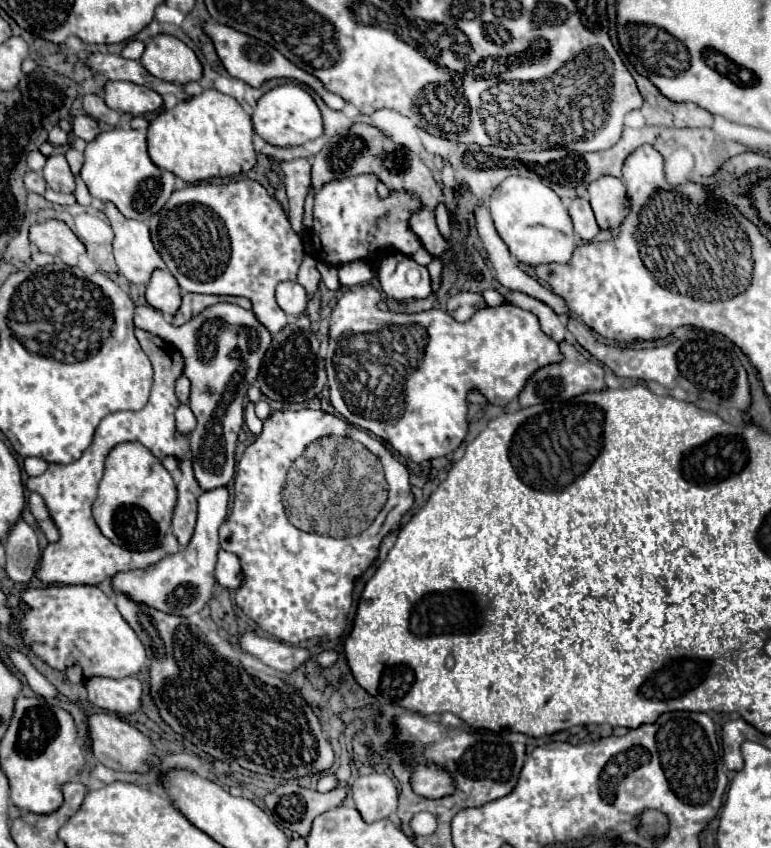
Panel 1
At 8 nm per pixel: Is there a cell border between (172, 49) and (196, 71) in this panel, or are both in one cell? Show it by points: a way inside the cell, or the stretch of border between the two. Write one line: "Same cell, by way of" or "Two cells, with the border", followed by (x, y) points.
Same cell, by way of (189, 55)

